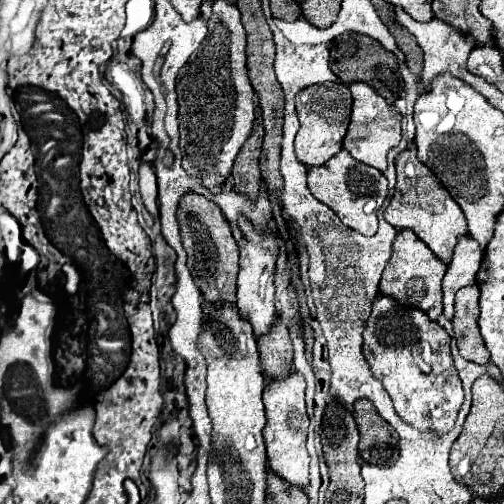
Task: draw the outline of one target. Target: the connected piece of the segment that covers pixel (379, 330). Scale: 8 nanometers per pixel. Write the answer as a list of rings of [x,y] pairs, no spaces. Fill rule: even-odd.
[[[377,294],[373,302],[371,316],[367,320],[367,326],[363,330],[363,356],[369,362],[375,378],[383,382],[383,388],[389,392],[395,412],[411,426],[419,430],[437,430],[437,432],[449,432],[457,420],[457,412],[463,404],[463,388],[461,380],[457,376],[457,370],[453,366],[453,358],[449,352],[449,334],[423,310],[413,310],[411,306],[403,306],[401,302],[395,302],[393,298],[387,298],[385,294]],[[419,360],[429,364],[431,372],[423,374],[419,370]]]

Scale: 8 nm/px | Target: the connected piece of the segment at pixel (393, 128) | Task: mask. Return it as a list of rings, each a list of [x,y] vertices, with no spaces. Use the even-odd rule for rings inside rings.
[[[365,82],[349,84],[349,92],[353,96],[353,110],[343,146],[351,152],[355,160],[383,172],[387,168],[387,152],[401,140],[401,114],[393,104],[389,104]]]

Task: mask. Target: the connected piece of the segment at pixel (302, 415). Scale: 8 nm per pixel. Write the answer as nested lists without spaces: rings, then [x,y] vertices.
[[[291,372],[287,378],[271,380],[263,392],[267,424],[263,428],[265,444],[267,444],[267,464],[269,468],[289,482],[291,486],[299,486],[305,490],[309,486],[309,454],[305,448],[307,440],[307,410],[305,410],[305,378],[297,372]]]

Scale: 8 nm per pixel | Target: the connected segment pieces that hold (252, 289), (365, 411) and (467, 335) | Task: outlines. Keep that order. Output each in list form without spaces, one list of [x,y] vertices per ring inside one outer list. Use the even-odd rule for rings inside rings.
[[[241,218],[241,232],[245,236],[245,244],[241,244],[241,260],[239,260],[239,278],[237,278],[237,308],[241,310],[241,316],[251,322],[255,338],[261,338],[267,334],[275,322],[275,260],[277,260],[277,240],[271,230],[267,230],[265,236],[247,220]]]
[[[357,400],[353,410],[359,426],[361,464],[367,466],[391,466],[399,458],[399,440],[395,430],[377,414],[369,400]]]
[[[477,284],[465,286],[455,294],[455,314],[453,314],[453,334],[457,348],[465,360],[475,364],[489,362],[489,350],[479,334],[479,288]]]

